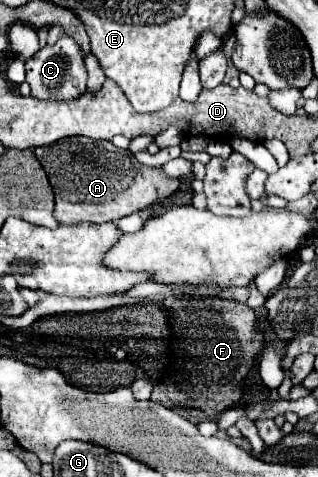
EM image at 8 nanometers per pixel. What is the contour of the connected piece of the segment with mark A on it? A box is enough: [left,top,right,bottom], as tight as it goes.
[33,136,179,224]

